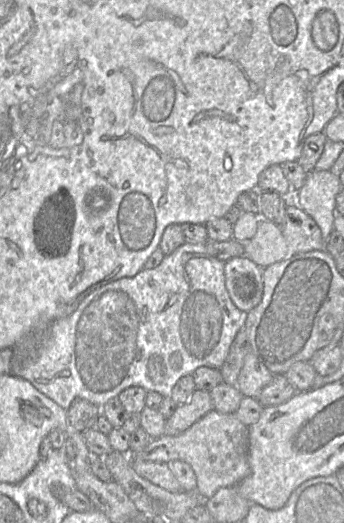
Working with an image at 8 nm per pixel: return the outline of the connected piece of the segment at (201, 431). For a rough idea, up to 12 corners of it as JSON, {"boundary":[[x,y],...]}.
{"boundary":[[212,410],[133,461],[182,460],[209,499],[249,475],[249,427]]}

